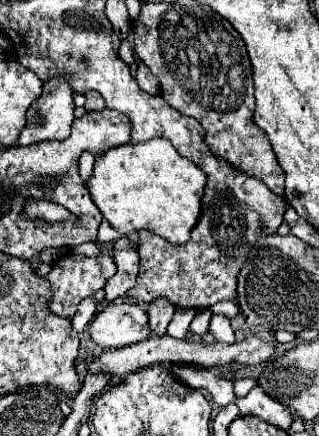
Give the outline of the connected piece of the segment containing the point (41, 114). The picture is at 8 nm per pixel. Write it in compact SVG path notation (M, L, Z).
M49 79L41 97L27 111L27 125L19 135L19 145L67 139L73 123L73 91L65 79Z

